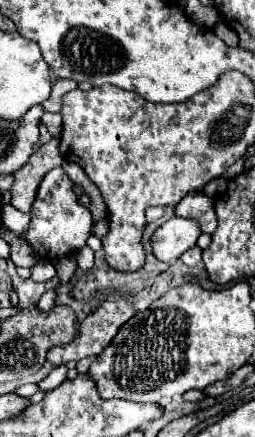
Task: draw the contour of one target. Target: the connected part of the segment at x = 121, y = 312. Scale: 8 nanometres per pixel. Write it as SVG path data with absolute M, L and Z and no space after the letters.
M104 301L94 313L90 313L78 327L78 337L64 345L48 351L48 361L54 367L66 365L68 361L80 361L90 355L98 355L106 347L118 329L134 317L134 307L126 301Z

